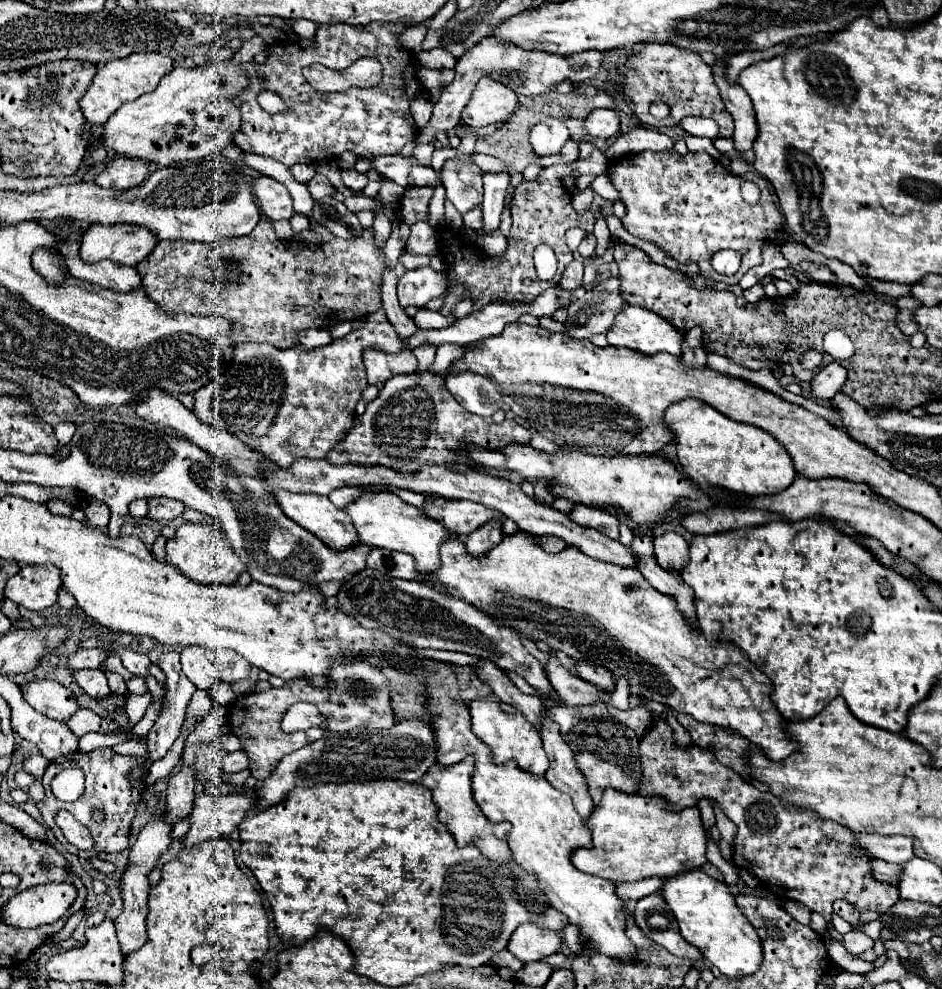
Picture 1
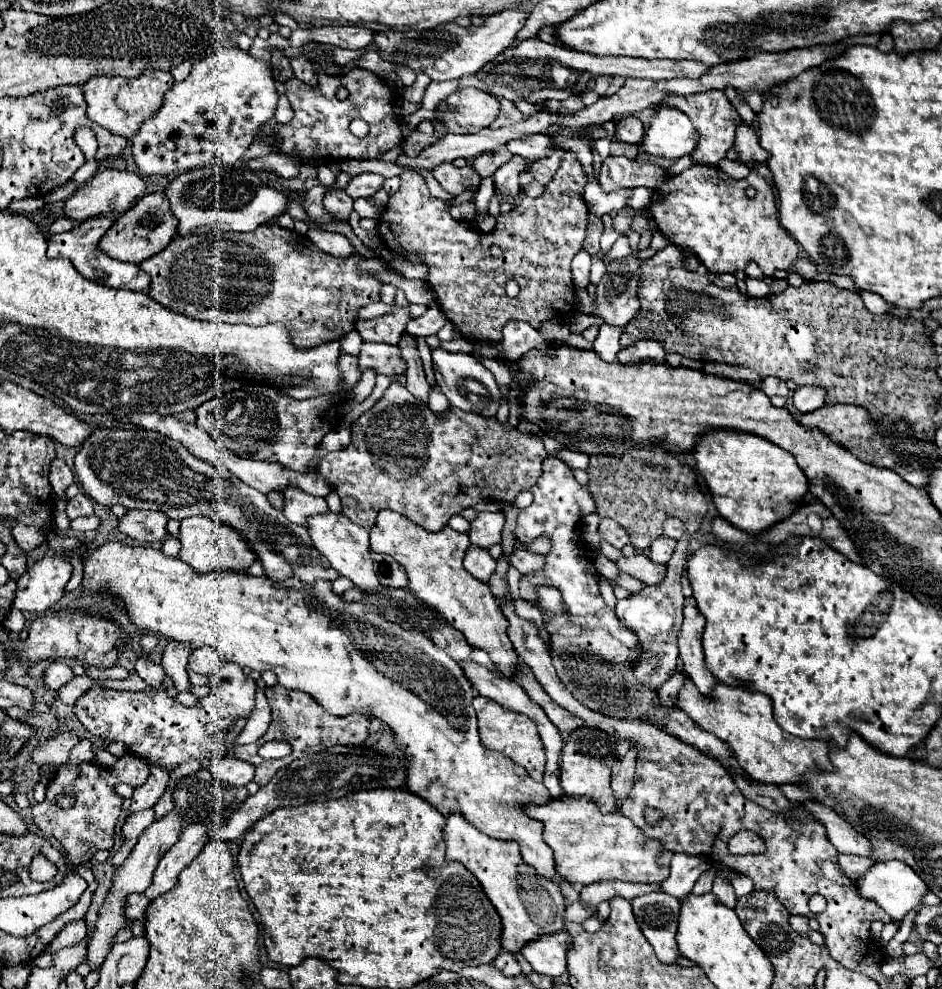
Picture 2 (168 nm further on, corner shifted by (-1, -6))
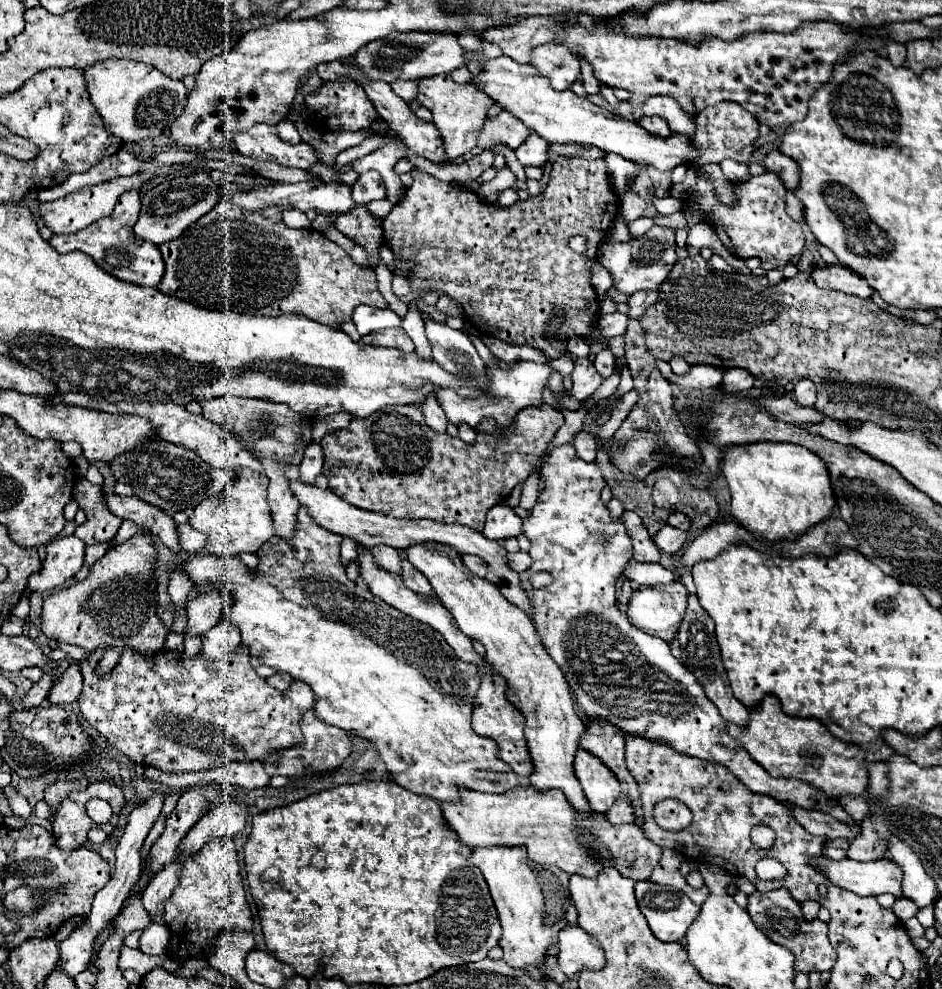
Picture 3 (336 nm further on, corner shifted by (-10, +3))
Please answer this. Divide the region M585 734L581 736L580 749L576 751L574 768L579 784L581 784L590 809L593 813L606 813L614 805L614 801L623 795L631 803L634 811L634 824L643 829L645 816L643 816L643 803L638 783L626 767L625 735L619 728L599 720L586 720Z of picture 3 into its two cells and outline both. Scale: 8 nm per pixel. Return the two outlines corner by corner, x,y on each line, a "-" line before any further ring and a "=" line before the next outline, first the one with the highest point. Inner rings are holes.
586,720
585,734
581,736
580,749
587,749
598,757
604,765
614,773
621,786
621,795
627,797
634,811
634,824
643,829
645,816
643,816
643,803
638,783
626,767
625,735
619,728
599,720
=
578,749
574,768
590,809
606,813
621,795
621,786
614,773
587,749

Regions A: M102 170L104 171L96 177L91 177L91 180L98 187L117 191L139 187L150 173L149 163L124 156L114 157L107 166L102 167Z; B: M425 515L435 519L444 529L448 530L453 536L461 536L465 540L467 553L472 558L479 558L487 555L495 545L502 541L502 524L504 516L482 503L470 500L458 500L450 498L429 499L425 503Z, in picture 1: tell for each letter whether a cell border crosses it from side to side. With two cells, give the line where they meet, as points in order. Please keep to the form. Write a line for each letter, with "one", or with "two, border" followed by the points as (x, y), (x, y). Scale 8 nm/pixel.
A: one
B: two, border (500, 522), (485, 522), (463, 538)

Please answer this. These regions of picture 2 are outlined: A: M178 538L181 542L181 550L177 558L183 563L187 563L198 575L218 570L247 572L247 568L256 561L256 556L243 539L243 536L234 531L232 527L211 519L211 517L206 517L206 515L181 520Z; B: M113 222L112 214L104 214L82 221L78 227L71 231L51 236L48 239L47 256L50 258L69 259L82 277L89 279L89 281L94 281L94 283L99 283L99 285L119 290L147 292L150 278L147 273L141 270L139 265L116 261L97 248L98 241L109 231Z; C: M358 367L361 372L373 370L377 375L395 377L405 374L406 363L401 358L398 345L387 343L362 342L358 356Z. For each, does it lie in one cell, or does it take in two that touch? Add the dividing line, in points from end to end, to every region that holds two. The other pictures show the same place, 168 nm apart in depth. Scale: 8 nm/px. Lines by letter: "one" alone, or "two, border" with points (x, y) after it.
A: one
B: one
C: one

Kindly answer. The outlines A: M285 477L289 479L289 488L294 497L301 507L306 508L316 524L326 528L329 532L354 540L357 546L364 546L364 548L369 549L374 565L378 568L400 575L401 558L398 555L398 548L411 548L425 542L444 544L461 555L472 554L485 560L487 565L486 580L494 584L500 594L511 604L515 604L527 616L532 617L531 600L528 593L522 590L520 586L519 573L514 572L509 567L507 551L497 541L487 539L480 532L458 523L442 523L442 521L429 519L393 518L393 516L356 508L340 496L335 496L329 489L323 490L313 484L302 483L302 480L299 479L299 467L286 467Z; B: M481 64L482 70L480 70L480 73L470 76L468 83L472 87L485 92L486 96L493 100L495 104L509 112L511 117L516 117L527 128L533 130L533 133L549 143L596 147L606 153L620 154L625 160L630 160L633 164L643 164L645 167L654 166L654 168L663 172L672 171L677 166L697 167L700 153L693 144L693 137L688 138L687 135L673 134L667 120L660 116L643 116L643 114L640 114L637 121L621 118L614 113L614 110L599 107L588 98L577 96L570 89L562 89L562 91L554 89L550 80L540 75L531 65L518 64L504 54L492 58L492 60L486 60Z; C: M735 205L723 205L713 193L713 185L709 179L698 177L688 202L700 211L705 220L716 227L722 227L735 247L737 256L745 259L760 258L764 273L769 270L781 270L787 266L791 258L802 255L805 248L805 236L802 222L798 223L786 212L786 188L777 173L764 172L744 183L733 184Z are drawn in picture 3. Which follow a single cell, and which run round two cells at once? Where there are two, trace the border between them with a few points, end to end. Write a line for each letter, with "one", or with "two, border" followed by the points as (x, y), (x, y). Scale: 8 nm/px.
A: two, border (368, 548), (373, 545), (385, 544), (396, 549)
B: two, border (637, 121), (644, 129), (654, 135), (665, 137), (672, 134)
C: one

